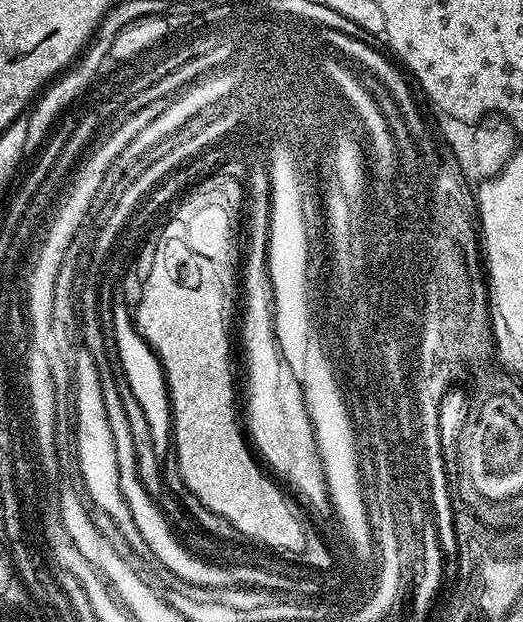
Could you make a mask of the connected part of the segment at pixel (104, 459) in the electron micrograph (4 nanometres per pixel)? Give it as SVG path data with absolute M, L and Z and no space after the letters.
M85 348L79 349L75 356L74 395L76 396L76 448L83 473L85 497L102 514L114 521L117 537L145 547L144 536L132 520L132 508L120 492L120 468L116 464L116 444L112 444L112 428L108 428L108 412L104 412L104 396L100 392L100 376L96 376L96 364Z

